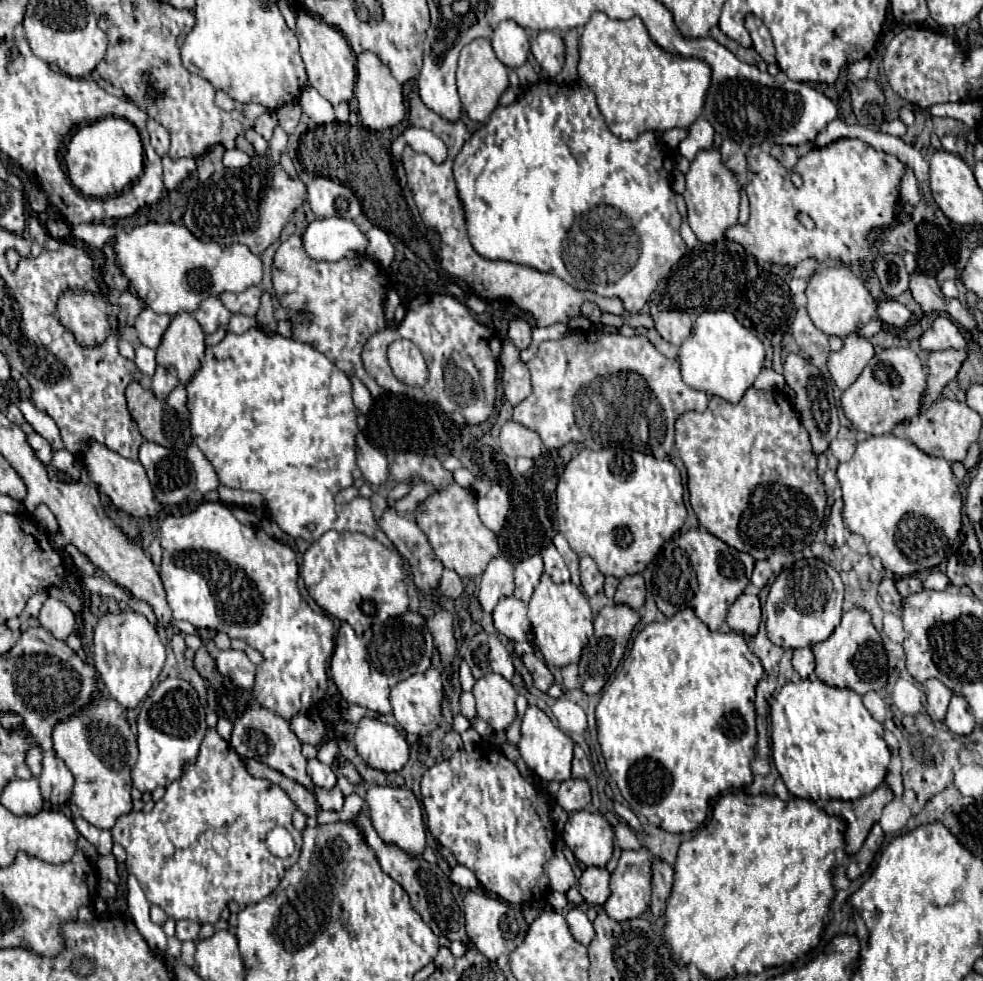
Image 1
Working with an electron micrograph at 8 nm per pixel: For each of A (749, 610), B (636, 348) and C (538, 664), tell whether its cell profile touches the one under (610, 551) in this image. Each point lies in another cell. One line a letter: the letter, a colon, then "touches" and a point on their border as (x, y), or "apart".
A: apart
B: touches (625, 448)
C: apart

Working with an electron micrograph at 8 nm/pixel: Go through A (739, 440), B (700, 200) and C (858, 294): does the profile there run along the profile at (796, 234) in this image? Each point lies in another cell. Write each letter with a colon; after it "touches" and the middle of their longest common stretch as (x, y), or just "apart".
A: apart
B: touches (728, 228)
C: touches (856, 273)

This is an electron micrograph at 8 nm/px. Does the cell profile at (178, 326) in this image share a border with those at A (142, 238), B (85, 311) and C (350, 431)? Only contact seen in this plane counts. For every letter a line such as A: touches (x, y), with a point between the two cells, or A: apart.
A: touches (182, 312)
B: apart
C: touches (199, 366)

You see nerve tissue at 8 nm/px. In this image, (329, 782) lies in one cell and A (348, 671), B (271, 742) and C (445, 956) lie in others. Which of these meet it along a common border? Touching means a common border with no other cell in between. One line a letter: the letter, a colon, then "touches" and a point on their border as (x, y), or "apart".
A: apart
B: touches (309, 776)
C: apart

